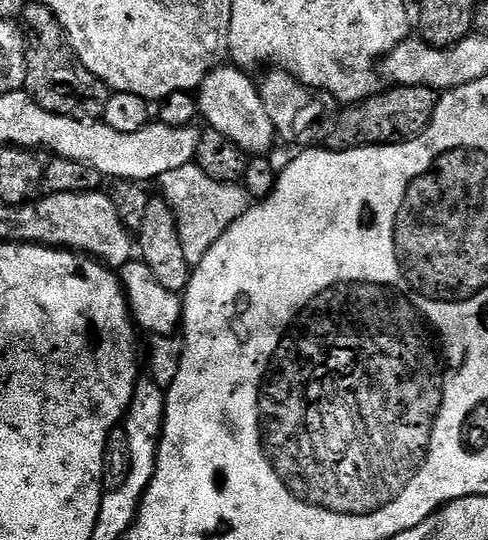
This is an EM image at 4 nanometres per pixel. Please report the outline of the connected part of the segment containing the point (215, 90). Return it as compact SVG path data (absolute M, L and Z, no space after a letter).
M235 66L215 68L199 86L198 112L207 127L226 134L244 153L264 154L277 139L276 128L270 122L270 114L266 114L257 81L248 76L247 71Z

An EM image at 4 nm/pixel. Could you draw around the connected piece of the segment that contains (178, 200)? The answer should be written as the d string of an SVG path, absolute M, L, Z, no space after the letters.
M195 162L162 174L158 187L159 195L176 215L182 254L186 254L186 262L190 266L200 264L202 258L206 258L210 246L214 246L214 242L218 242L218 238L250 207L250 197L243 186L239 183L218 182L203 172Z

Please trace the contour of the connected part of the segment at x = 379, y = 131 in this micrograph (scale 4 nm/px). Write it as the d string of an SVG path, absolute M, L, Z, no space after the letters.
M392 86L389 89L389 92L381 90L358 104L347 105L344 113L335 117L336 125L326 140L327 147L339 150L369 144L400 144L403 140L413 140L420 135L432 120L438 99L437 89L422 86Z

